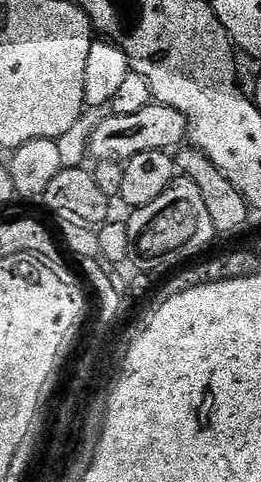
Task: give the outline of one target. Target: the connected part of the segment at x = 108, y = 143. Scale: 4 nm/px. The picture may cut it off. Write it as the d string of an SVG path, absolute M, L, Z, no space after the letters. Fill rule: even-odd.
M152 104L149 108L141 108L134 116L114 114L102 121L93 132L90 143L90 157L99 162L117 162L125 164L137 152L174 151L188 141L187 118L177 108L169 108Z

